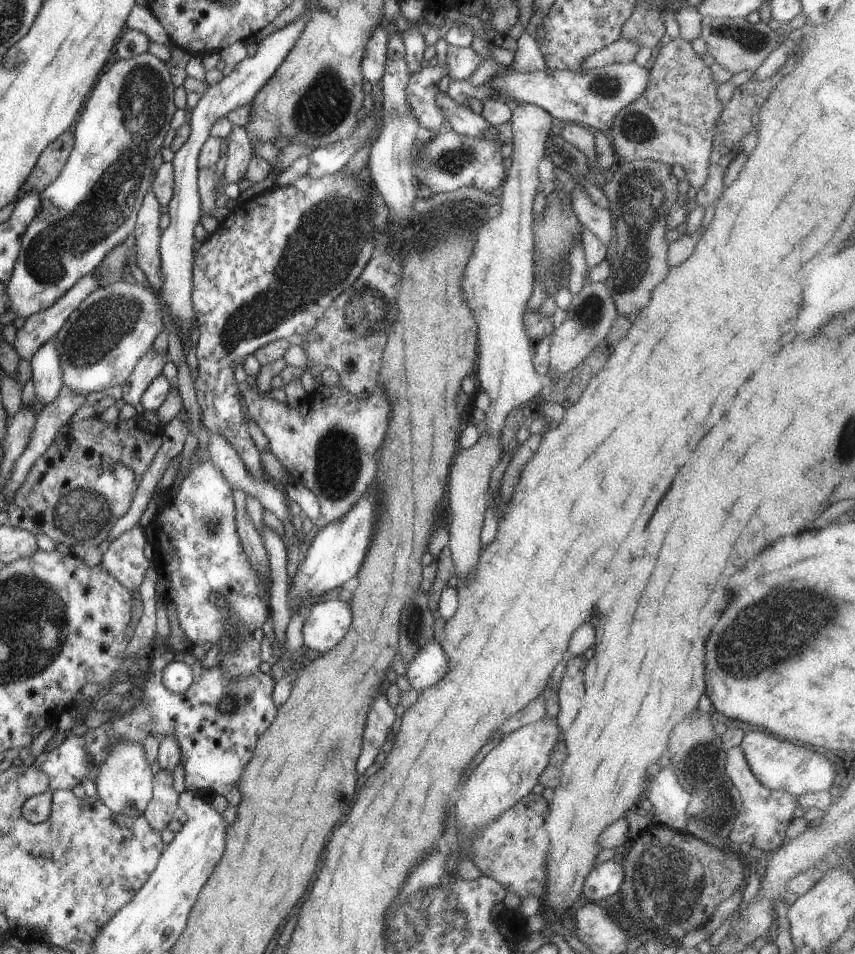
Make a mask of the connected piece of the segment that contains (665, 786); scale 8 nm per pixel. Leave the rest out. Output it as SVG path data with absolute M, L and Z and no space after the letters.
M669 766L662 767L659 772L649 778L647 798L652 804L651 824L667 827L672 831L686 832L686 804L690 796L678 783Z

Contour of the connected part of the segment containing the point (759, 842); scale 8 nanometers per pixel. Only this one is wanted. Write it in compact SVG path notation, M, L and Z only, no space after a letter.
M739 747L730 748L724 758L724 771L729 780L739 791L742 806L735 816L733 826L728 832L729 846L733 849L739 844L749 844L753 848L759 848L763 854L775 851L785 843L785 827L791 821L793 810L798 806L796 797L792 794L771 790L764 787L754 776Z

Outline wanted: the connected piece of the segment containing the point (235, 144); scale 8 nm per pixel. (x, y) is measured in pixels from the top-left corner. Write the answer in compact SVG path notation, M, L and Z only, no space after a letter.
M232 125L228 135L230 140L226 150L223 181L236 183L244 178L244 170L253 152L248 136L242 127Z

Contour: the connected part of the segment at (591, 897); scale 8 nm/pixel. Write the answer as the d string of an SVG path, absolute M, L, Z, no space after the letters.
M613 859L596 863L583 881L581 894L589 903L599 900L610 901L612 895L618 892L623 880L623 869Z

